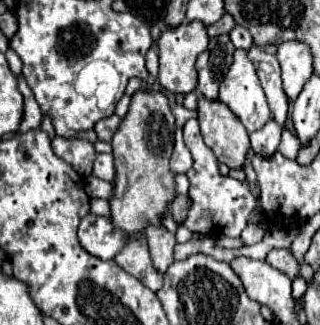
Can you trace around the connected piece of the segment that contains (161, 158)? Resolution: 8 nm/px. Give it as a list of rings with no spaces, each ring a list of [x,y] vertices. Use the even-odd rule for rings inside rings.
[[[136,90],[114,138],[112,154],[116,162],[116,182],[112,206],[112,222],[128,236],[144,230],[148,224],[158,224],[166,206],[174,200],[174,174],[168,160],[174,146],[174,116],[164,92]]]

